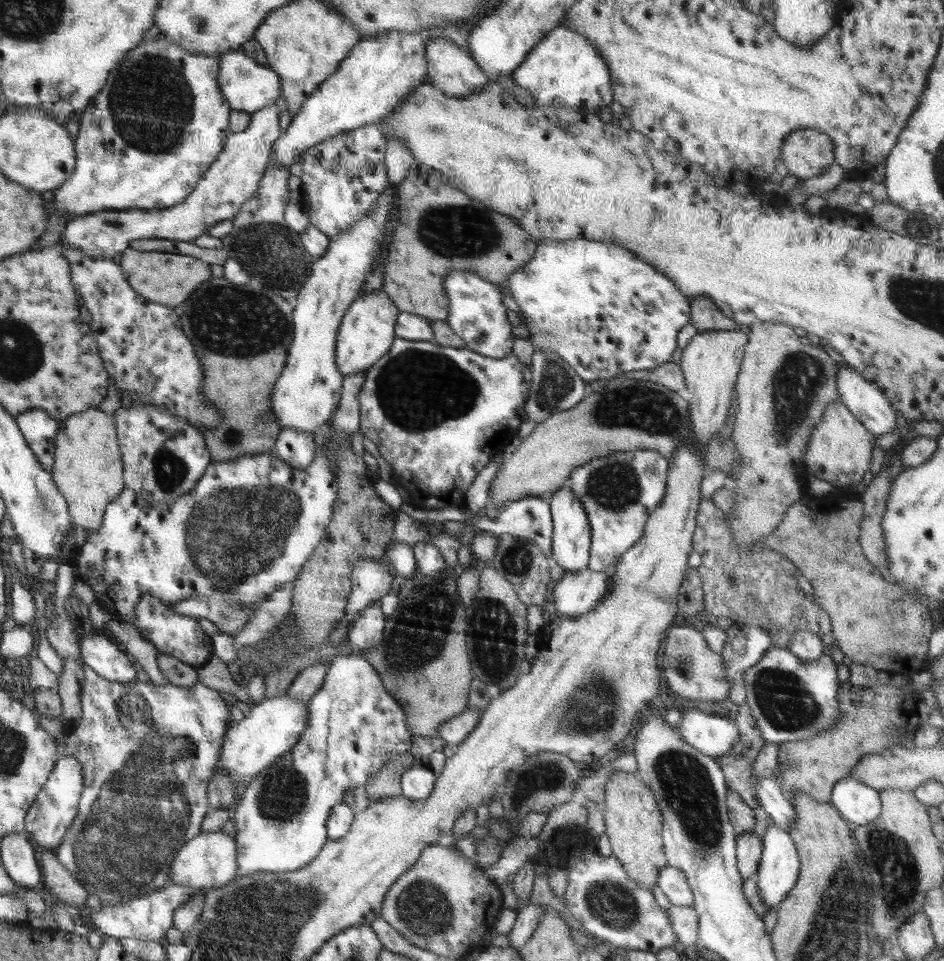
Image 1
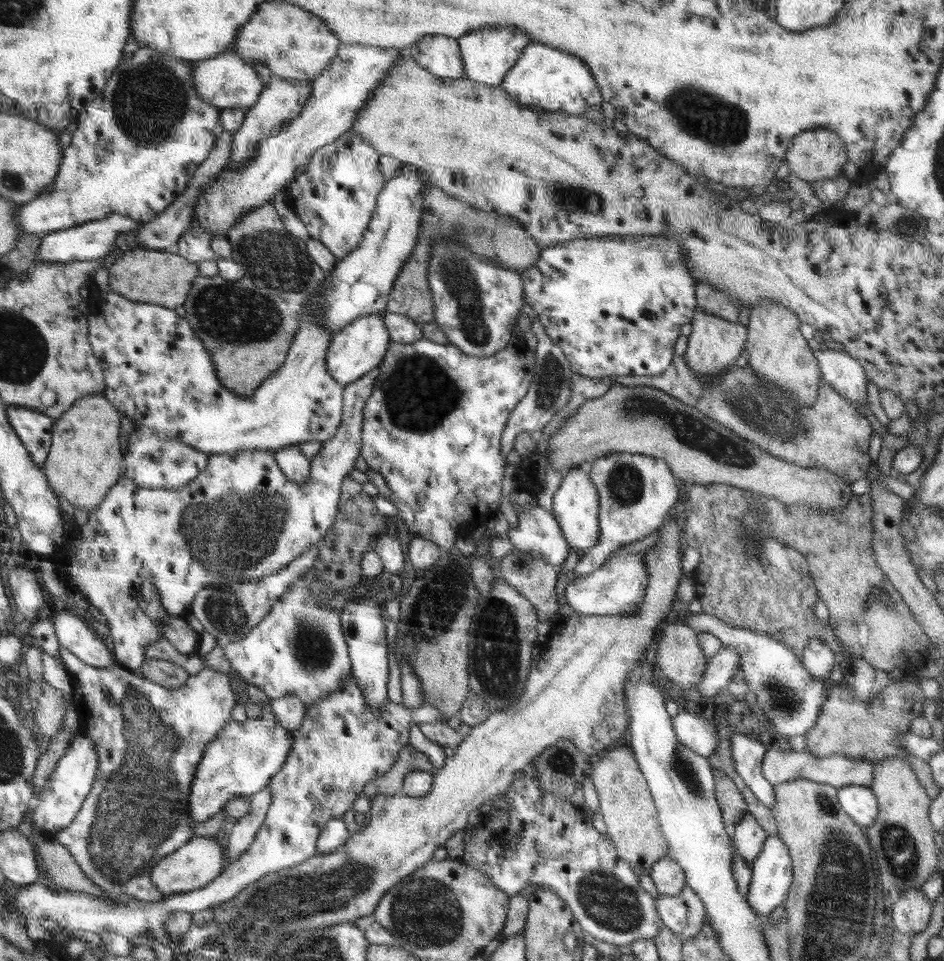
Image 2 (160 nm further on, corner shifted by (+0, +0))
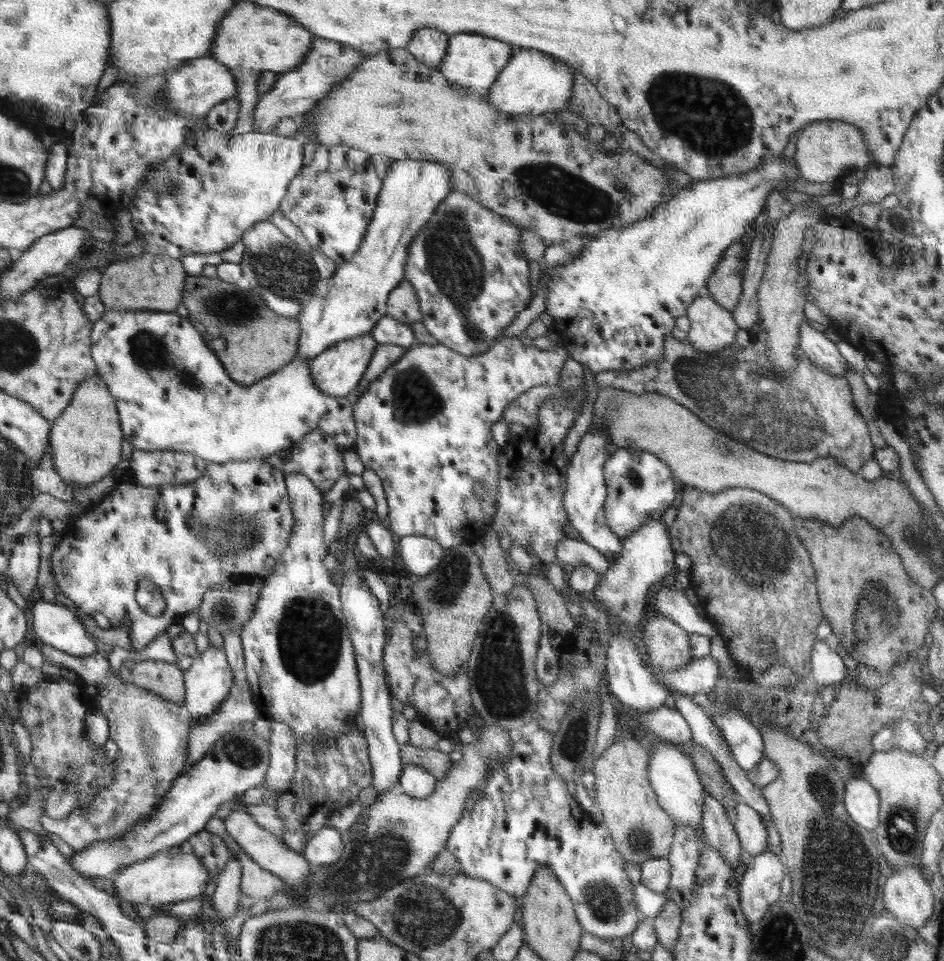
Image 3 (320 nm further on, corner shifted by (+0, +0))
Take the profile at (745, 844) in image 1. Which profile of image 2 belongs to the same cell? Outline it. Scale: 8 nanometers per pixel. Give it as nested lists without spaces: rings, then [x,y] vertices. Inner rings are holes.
[[[751,813],[743,814],[743,817],[730,830],[734,848],[751,865],[766,842],[767,832],[756,822]]]

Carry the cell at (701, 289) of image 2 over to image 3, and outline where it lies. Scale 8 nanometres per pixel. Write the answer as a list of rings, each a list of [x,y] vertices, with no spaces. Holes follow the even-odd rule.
[[[741,241],[735,242],[723,252],[723,256],[721,256],[714,272],[708,277],[707,289],[710,296],[730,312],[736,313],[738,309],[739,298],[743,291],[743,276],[740,267],[743,263],[742,259],[746,258],[747,260],[747,257],[748,254],[745,256],[744,243],[741,243]]]

